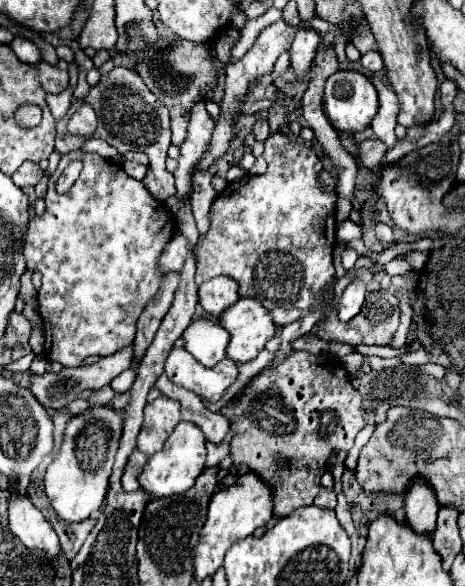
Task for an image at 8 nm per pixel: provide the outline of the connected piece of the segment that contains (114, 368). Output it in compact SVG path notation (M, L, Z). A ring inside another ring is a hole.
M125 347L119 353L113 353L109 357L103 357L99 363L95 365L81 365L75 369L61 369L59 373L43 373L43 375L31 375L29 377L29 391L37 397L37 401L47 409L47 411L55 411L55 409L63 409L67 407L71 401L75 401L79 397L81 391L85 389L101 389L103 385L109 385L111 379L115 379L119 373L123 373L125 369L129 369L133 363L133 347Z

